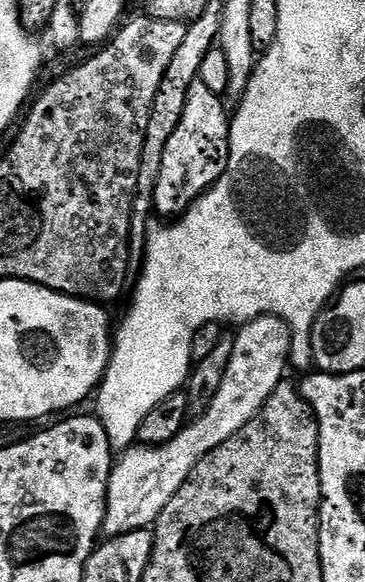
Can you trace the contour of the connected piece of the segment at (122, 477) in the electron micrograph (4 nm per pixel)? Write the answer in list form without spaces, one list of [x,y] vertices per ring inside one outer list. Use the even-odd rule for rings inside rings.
[[[259,316],[256,320],[249,320],[235,333],[235,338],[222,386],[218,386],[218,394],[214,394],[210,406],[195,417],[196,421],[193,419],[185,423],[184,429],[173,440],[155,446],[133,446],[119,453],[108,479],[108,511],[102,529],[105,537],[124,536],[127,532],[155,525],[162,510],[166,510],[166,502],[170,502],[170,498],[178,494],[178,490],[188,481],[200,461],[218,446],[222,446],[222,442],[241,432],[260,413],[270,394],[274,394],[274,390],[285,379],[284,367],[289,367],[292,355],[292,331],[282,318]]]

